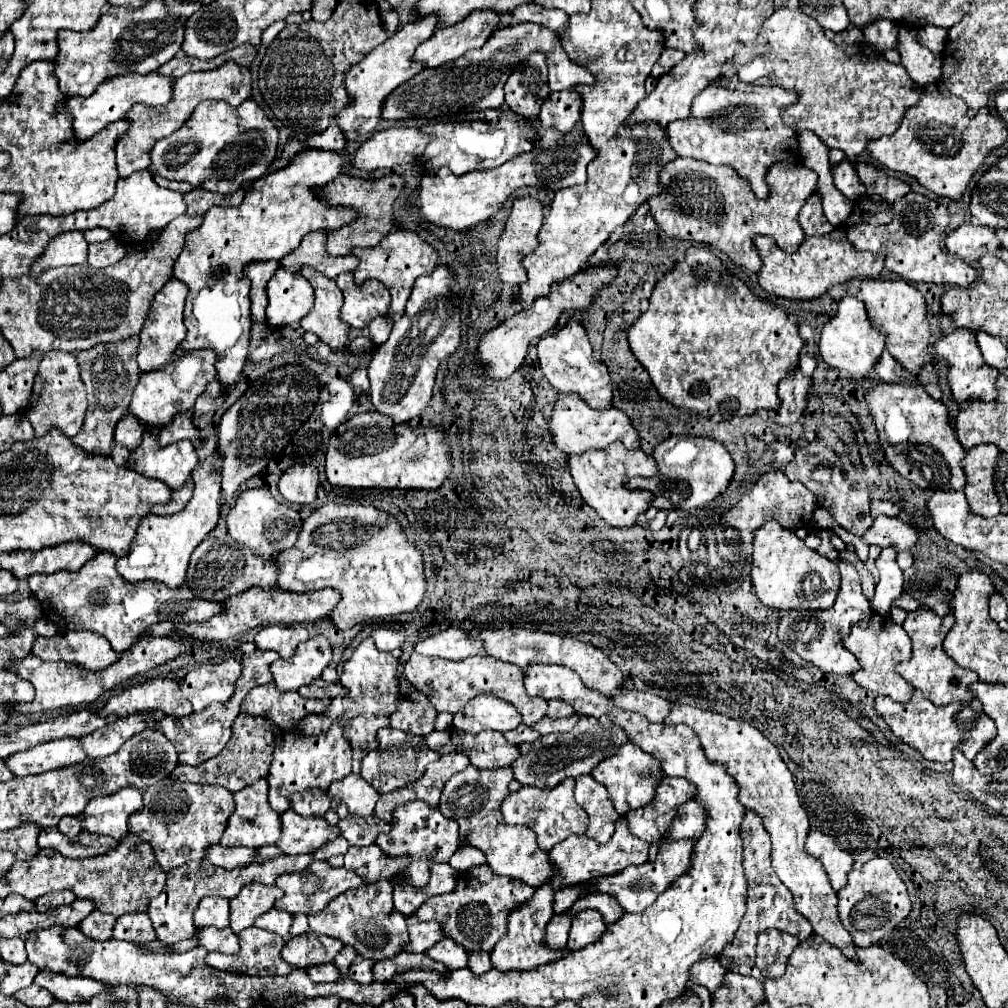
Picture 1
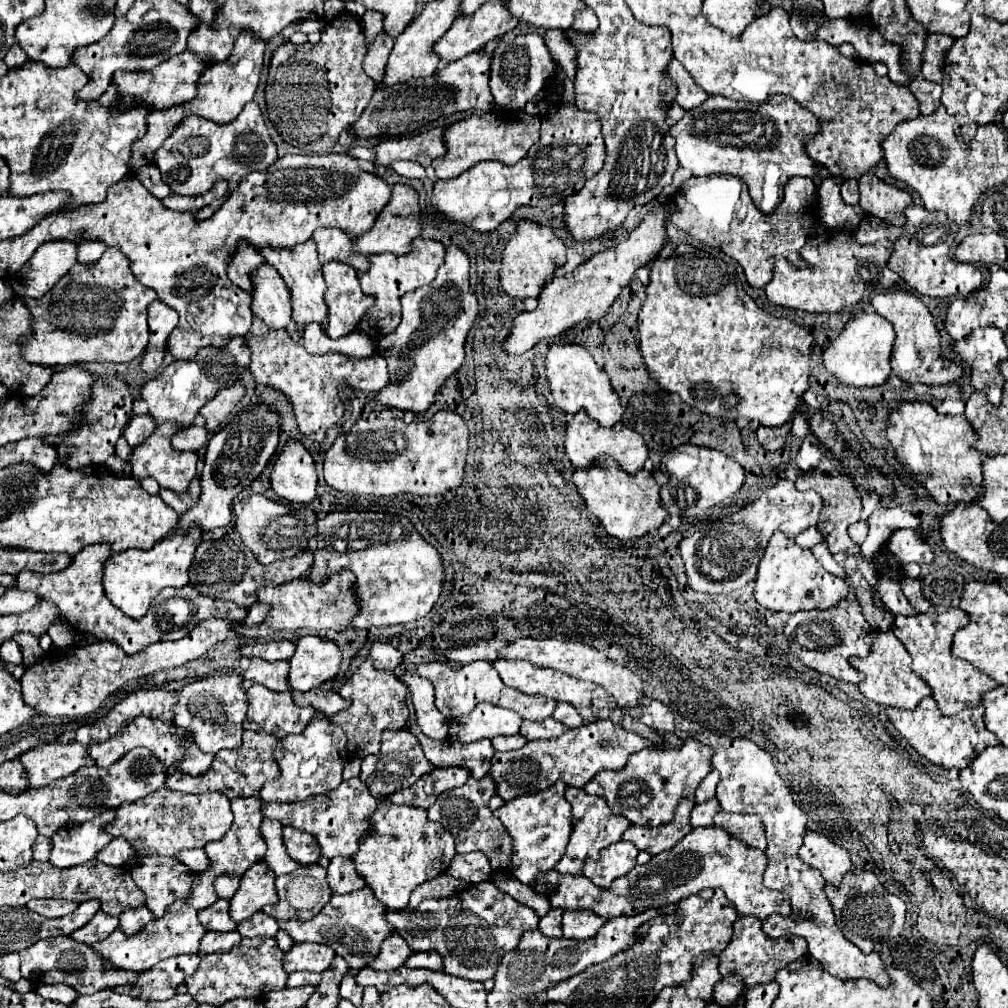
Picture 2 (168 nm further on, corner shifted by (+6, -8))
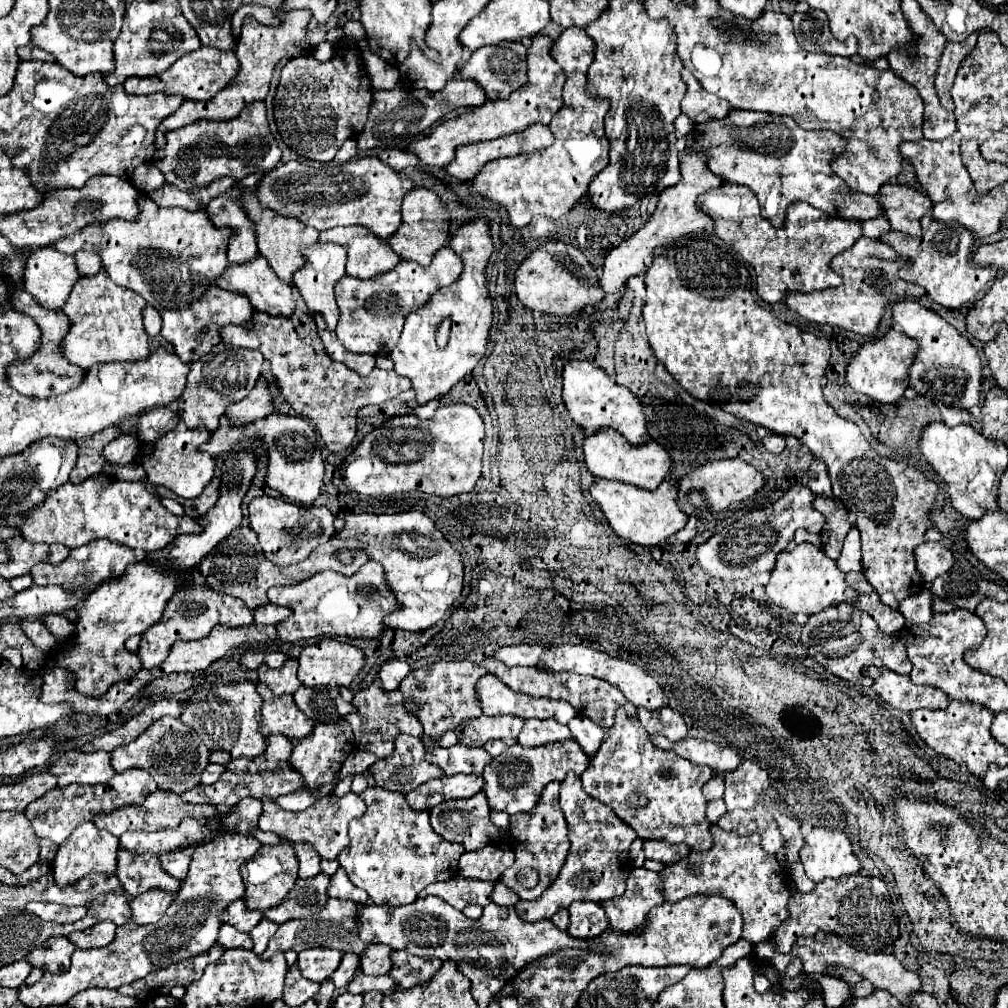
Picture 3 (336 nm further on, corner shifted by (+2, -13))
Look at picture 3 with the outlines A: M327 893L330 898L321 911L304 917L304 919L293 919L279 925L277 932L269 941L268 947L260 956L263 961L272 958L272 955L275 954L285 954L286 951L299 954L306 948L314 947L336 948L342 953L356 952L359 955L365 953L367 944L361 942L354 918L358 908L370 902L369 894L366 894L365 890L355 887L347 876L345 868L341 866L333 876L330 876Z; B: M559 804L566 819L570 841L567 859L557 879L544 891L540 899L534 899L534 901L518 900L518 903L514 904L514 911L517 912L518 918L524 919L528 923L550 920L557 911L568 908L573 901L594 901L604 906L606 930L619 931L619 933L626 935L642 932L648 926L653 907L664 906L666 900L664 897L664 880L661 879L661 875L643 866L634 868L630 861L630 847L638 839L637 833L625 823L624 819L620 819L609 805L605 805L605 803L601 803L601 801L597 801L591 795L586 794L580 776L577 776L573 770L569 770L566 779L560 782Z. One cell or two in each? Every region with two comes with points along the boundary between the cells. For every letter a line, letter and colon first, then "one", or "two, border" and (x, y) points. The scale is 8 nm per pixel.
A: two, border (330, 898), (346, 899), (361, 905)
B: two, border (634, 868), (628, 874), (623, 894), (607, 898), (603, 903)

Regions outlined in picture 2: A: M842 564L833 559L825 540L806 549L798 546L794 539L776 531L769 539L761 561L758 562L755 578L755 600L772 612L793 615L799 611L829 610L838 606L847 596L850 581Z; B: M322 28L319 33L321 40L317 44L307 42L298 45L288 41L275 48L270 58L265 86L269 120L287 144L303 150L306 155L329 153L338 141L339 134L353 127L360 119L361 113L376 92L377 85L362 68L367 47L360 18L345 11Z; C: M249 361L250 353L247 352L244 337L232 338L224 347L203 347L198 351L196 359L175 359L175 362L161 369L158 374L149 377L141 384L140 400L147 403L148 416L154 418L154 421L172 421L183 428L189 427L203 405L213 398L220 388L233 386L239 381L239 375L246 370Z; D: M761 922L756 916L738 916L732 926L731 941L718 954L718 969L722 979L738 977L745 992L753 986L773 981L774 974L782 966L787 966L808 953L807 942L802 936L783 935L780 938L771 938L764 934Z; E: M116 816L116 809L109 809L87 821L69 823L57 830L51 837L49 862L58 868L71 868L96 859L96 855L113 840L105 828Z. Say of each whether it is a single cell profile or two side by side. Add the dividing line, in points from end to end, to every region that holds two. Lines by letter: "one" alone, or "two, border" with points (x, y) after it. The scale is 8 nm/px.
A: two, border (811, 549), (813, 556), (830, 573), (842, 577), (848, 584)
B: one
C: one
D: one
E: one

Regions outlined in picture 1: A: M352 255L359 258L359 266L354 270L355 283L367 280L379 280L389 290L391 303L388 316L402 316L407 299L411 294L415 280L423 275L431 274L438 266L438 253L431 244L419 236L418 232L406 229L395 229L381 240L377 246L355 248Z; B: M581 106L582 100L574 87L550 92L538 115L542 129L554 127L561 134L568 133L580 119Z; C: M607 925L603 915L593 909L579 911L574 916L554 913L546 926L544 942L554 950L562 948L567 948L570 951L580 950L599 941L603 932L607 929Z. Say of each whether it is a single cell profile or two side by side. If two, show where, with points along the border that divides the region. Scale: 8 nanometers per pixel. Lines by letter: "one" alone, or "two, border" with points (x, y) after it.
A: one
B: one
C: two, border (572, 916), (568, 932), (566, 947)

